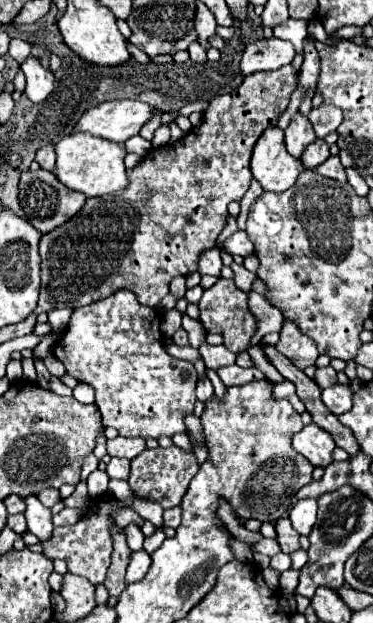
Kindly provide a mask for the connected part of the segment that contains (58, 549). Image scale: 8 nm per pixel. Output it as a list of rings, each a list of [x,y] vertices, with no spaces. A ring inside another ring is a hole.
[[[108,495],[92,499],[88,505],[88,511],[80,517],[78,523],[66,525],[66,527],[54,527],[52,539],[48,539],[48,543],[42,543],[46,557],[66,561],[68,573],[72,573],[72,575],[86,577],[94,585],[102,583],[106,577],[106,571],[110,567],[110,555],[112,555],[110,529],[114,525],[114,517],[112,517],[114,507],[128,507],[128,503],[118,501],[118,499],[110,499]]]

